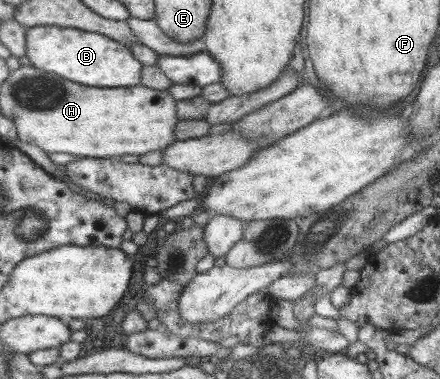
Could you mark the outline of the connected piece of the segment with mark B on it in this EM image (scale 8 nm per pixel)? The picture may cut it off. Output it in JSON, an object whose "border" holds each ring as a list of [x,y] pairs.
{"border":[[[43,25],[28,29],[27,57],[31,64],[40,70],[57,74],[86,86],[102,88],[135,87],[142,85],[143,62],[137,59],[130,46],[112,40],[98,32],[87,32],[78,28],[61,28],[58,26]]]}

